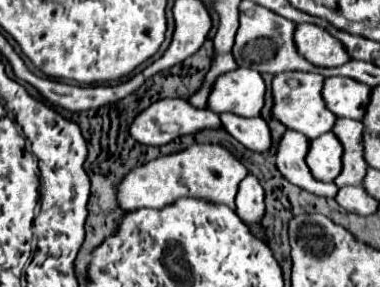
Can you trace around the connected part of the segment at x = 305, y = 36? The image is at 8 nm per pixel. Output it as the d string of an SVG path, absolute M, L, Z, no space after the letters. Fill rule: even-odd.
M297 25L295 39L301 55L305 55L305 59L313 61L317 67L339 67L351 61L341 41L317 25Z

